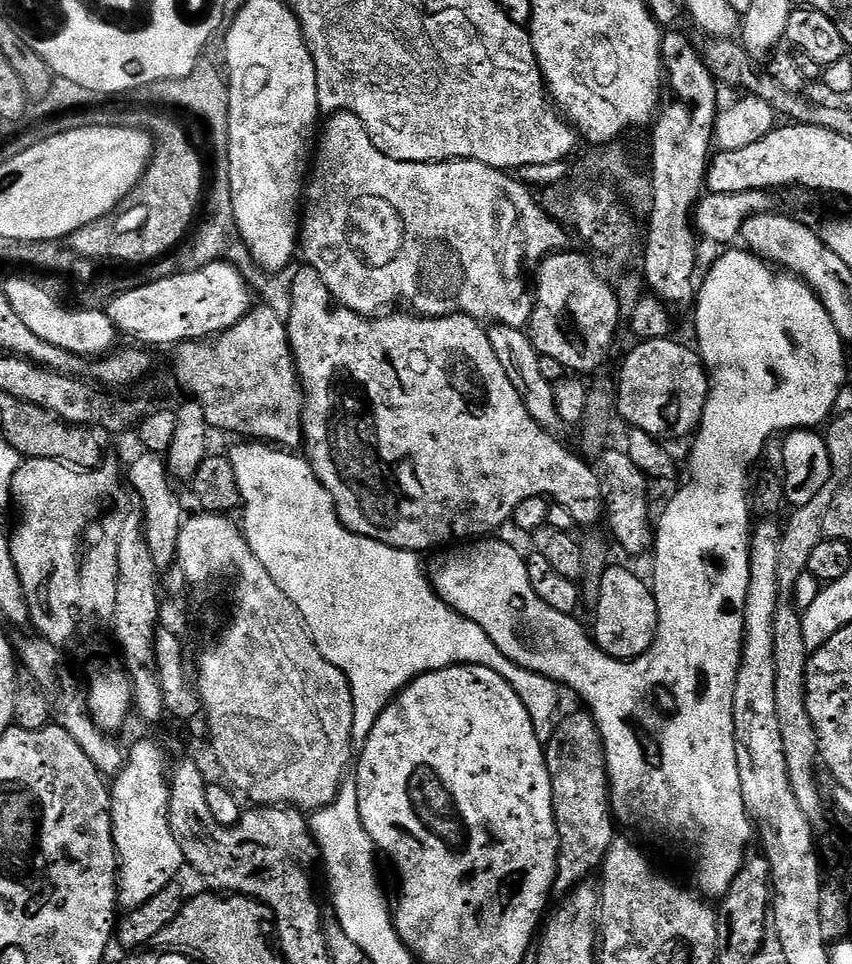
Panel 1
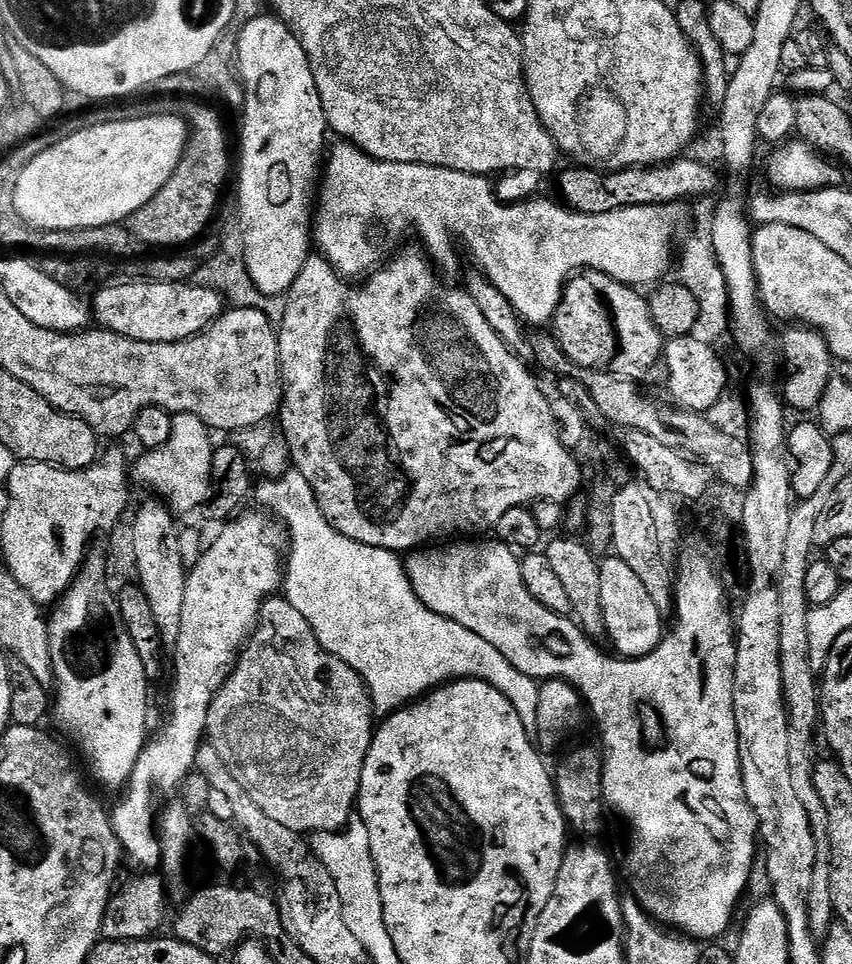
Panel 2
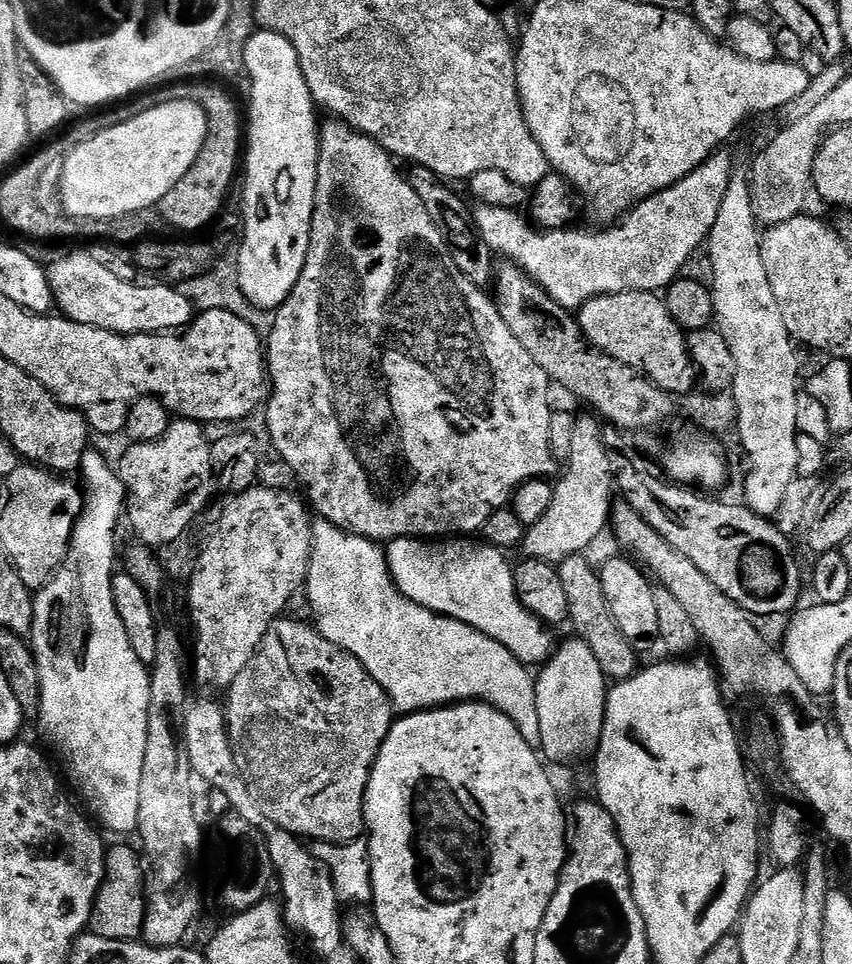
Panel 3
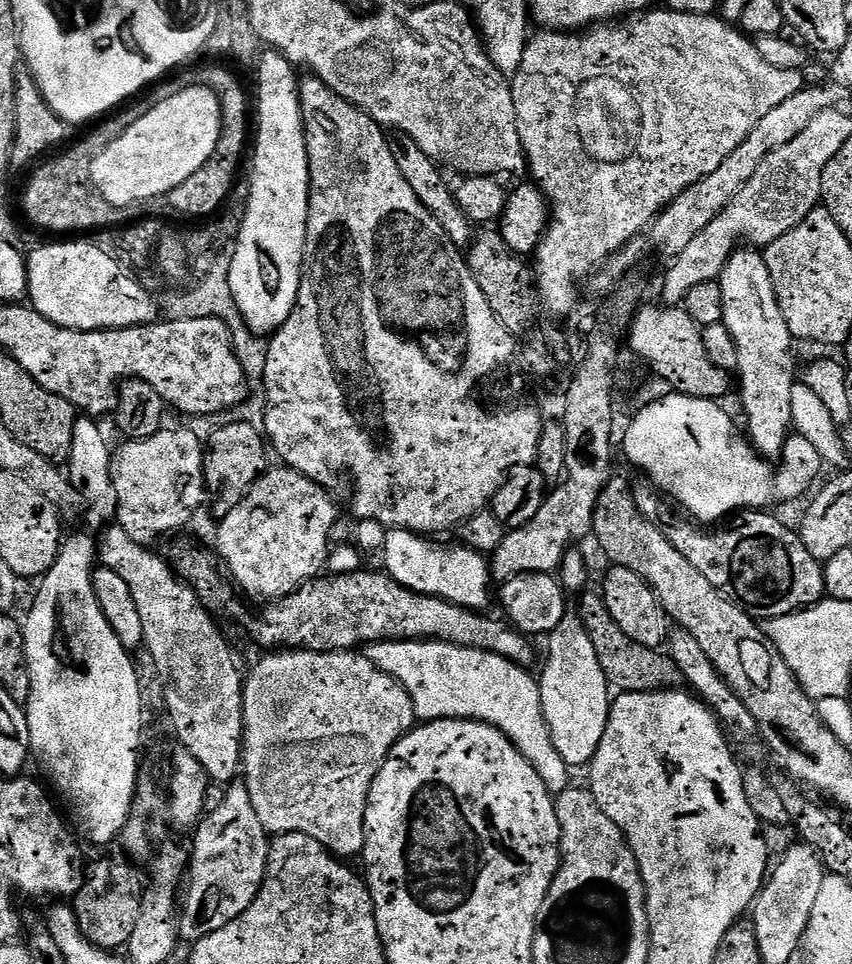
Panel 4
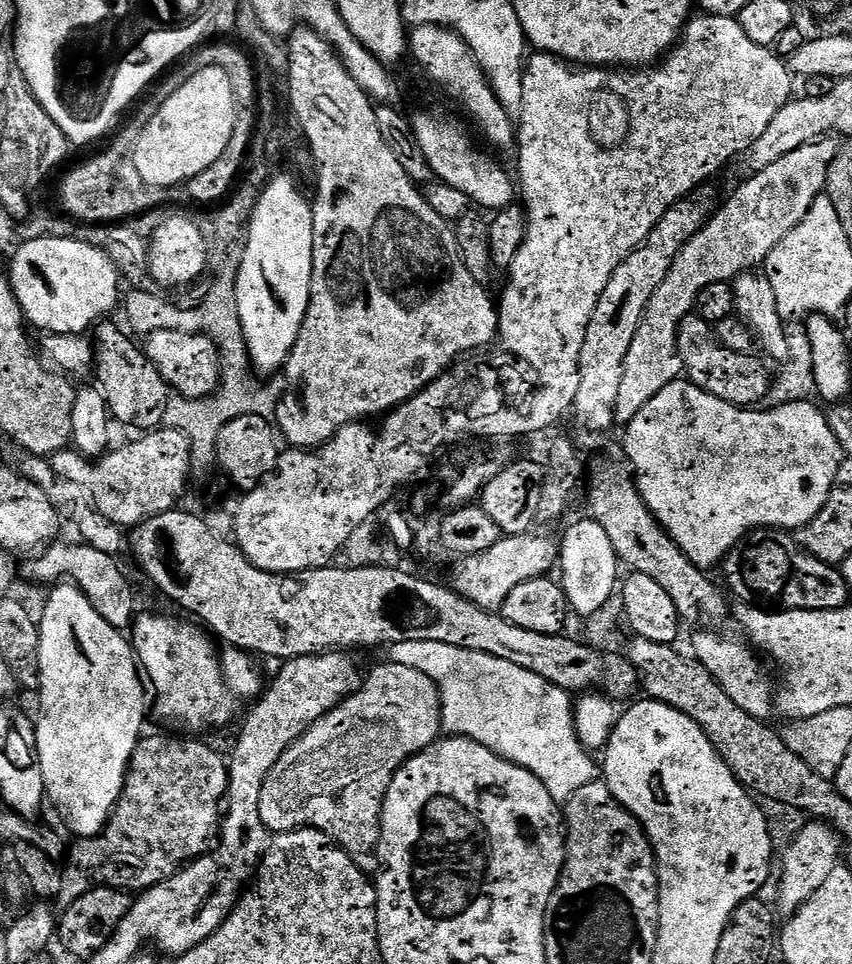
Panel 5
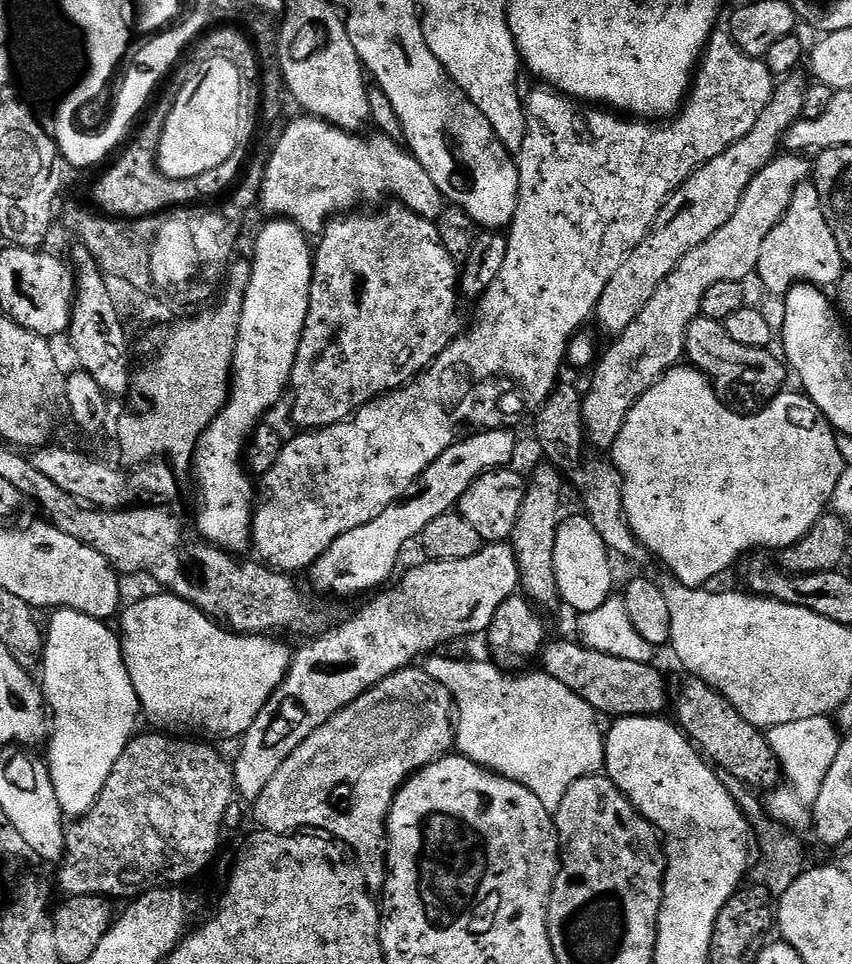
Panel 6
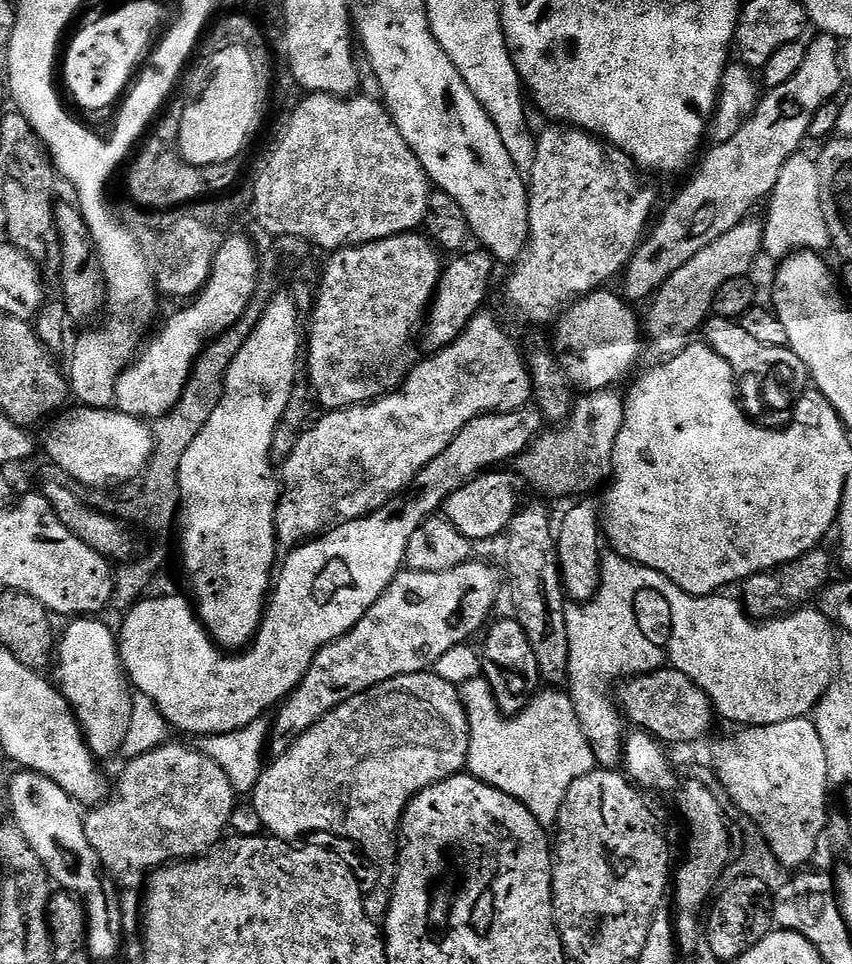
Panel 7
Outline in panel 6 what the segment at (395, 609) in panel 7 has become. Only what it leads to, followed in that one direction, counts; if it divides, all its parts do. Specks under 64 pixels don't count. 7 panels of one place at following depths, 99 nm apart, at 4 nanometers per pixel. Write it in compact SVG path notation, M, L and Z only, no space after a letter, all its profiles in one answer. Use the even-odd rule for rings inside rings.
M508 542L503 544L485 543L484 547L478 550L478 554L473 554L471 558L458 558L454 562L428 560L423 563L424 564L418 565L417 568L410 569L400 581L397 579L391 587L384 590L389 590L389 592L381 591L379 594L376 594L381 594L381 596L373 595L371 597L373 600L370 601L365 608L358 609L349 620L344 620L337 628L332 628L329 632L322 633L317 640L310 641L305 648L299 649L297 647L295 649L292 657L292 664L288 667L286 678L280 683L278 690L274 690L274 694L268 699L266 706L262 706L258 718L254 718L254 726L250 726L250 730L245 732L242 739L239 741L239 744L241 743L240 757L234 760L234 788L239 795L241 792L241 794L245 796L245 798L243 797L245 801L254 802L257 800L262 794L262 790L266 790L266 782L270 782L270 778L274 778L274 774L278 774L278 766L282 766L282 762L286 762L286 758L290 758L292 751L298 746L302 746L302 742L306 742L306 738L310 738L310 734L314 734L314 730L321 728L329 718L338 715L350 702L354 702L362 694L366 694L368 688L373 688L374 685L385 680L390 674L401 672L404 668L415 665L421 658L443 649L445 646L451 644L453 640L472 638L475 632L480 632L480 634L487 633L490 622L494 622L494 614L498 614L498 606L502 606L502 602L506 602L506 598L517 595L518 589L520 588L518 562L516 561L516 555L514 554L511 543Z

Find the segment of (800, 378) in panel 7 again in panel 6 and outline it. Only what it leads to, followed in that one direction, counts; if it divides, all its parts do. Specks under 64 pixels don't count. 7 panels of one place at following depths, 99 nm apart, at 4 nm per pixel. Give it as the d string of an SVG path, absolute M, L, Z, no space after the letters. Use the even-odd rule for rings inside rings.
M698 315L686 330L684 356L687 363L704 373L720 394L724 394L724 391L733 392L736 396L749 396L752 400L760 400L759 402L773 399L785 387L786 368L781 357L771 356L772 354L767 348L751 348L734 342L734 338L726 334L723 323L714 318Z

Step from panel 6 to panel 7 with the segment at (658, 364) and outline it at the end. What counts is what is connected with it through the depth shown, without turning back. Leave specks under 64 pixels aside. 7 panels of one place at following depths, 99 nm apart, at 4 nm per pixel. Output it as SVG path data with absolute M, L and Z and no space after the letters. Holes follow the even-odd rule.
M749 218L742 221L730 234L722 234L706 250L698 250L682 270L674 270L670 278L656 290L651 301L651 308L644 317L644 336L652 343L653 350L662 358L676 356L688 347L693 339L692 334L703 327L705 320L711 315L714 294L718 294L718 286L722 282L730 282L730 278L748 276L756 255L761 255L764 242L764 225L758 219ZM611 388L581 395L563 424L541 431L527 450L516 457L515 475L525 485L528 483L548 496L586 494L601 483L602 486L611 473L614 442L624 421L625 399L616 391Z

